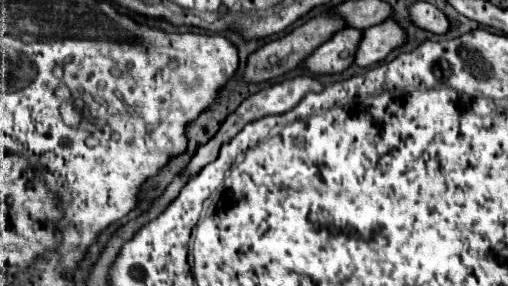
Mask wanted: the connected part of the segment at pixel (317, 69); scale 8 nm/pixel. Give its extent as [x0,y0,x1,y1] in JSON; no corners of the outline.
[300,27,362,75]

